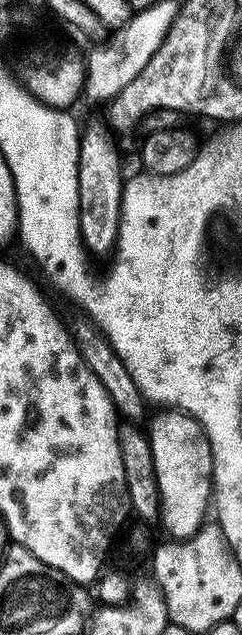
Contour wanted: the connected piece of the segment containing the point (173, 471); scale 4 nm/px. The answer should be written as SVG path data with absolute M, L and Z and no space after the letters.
M161 409L153 420L150 418L147 427L147 442L151 445L151 453L155 461L155 477L157 478L157 497L159 500L159 523L165 526L170 540L188 540L200 531L206 522L205 510L210 510L213 494L213 450L209 438L201 427L201 422L192 419L180 409Z

